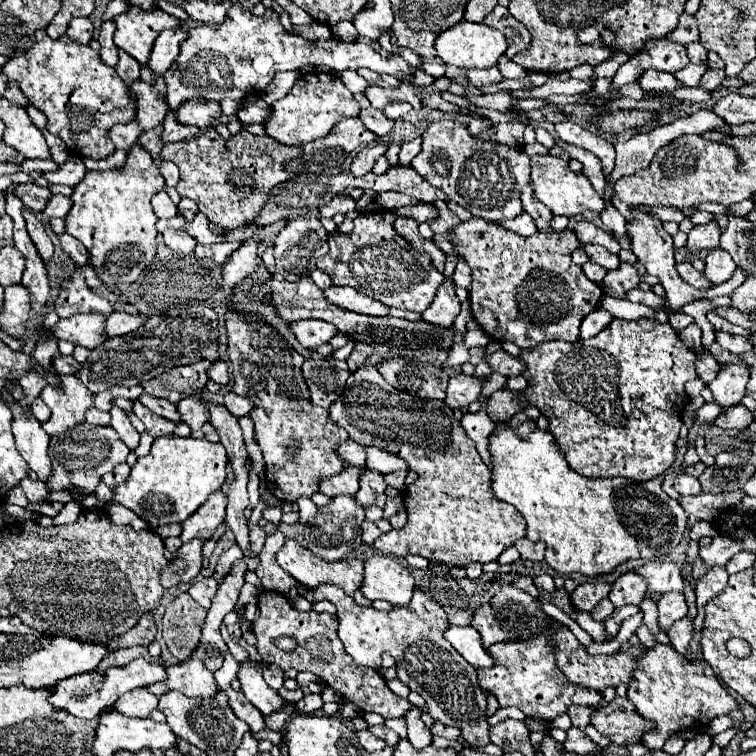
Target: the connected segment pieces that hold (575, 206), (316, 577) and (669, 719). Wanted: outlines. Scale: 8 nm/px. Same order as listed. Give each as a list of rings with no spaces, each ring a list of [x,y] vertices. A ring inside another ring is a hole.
[[[535,155],[531,167],[531,181],[533,181],[533,197],[541,201],[553,215],[577,215],[585,209],[603,211],[603,199],[595,193],[593,185],[583,173],[573,173],[569,163],[561,157],[553,155]]]
[[[293,539],[285,541],[285,545],[277,553],[277,563],[307,587],[329,583],[341,587],[347,595],[353,597],[353,593],[363,583],[363,561],[343,559],[337,563],[327,563],[323,559],[317,559],[309,549],[301,547]]]
[[[661,643],[647,649],[645,657],[639,659],[633,681],[627,687],[627,699],[635,705],[643,719],[655,723],[655,729],[641,737],[641,743],[647,749],[661,749],[663,743],[679,731],[691,729],[695,733],[705,733],[715,717],[729,715],[731,711],[739,709],[739,703],[717,681],[711,667],[703,659],[689,661],[671,645]]]

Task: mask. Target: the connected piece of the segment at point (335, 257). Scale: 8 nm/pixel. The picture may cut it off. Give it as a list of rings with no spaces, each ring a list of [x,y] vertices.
[[[385,209],[361,213],[353,221],[355,227],[351,233],[335,231],[329,235],[329,253],[317,259],[317,267],[329,273],[335,285],[353,287],[387,307],[415,311],[421,315],[433,301],[433,295],[445,277],[433,267],[429,255],[409,247],[409,243],[393,231],[395,217],[397,215],[393,211]]]

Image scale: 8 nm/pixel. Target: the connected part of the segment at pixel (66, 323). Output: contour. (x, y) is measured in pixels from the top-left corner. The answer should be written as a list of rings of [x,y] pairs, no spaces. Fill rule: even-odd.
[[[73,315],[67,319],[59,319],[51,327],[51,333],[57,339],[71,341],[73,345],[95,349],[105,341],[105,335],[101,335],[103,323],[105,323],[103,315]]]

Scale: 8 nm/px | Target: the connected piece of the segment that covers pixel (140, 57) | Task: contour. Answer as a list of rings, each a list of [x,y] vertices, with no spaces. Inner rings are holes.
[[[129,7],[125,13],[115,17],[115,45],[135,57],[141,65],[147,63],[155,37],[163,29],[177,29],[179,19],[165,11],[137,11]]]

